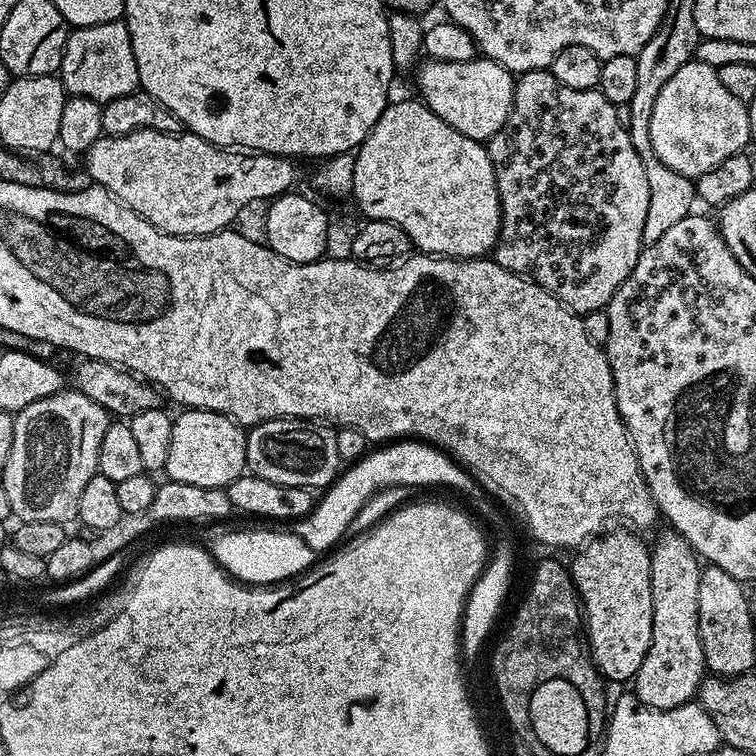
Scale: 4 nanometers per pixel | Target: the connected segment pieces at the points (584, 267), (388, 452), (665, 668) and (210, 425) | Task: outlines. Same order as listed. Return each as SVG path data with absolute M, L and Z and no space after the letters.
M551 71L525 72L516 80L514 102L502 130L486 141L500 199L496 263L545 288L577 314L607 309L645 247L642 226L646 226L650 186L625 121L616 112L617 105L595 88L570 90L555 80Z
M405 438L373 447L362 457L347 465L336 479L323 489L324 496L315 501L312 512L291 525L290 531L302 538L315 554L324 554L335 549L349 535L351 522L372 496L378 495L385 488L453 488L456 492L468 496L472 492L471 483L463 484L460 480L469 479L468 470L447 452L415 438Z
M667 530L656 541L651 541L650 551L650 594L654 606L654 626L650 650L646 650L646 658L642 658L642 666L638 666L634 677L634 694L647 708L670 710L697 699L700 683L706 679L706 665L702 654L702 642L698 634L698 582L702 571L702 561L696 551L675 530Z
M190 408L179 413L172 421L170 458L166 458L164 472L167 479L190 482L190 486L210 486L227 489L239 476L245 475L245 429L220 412Z

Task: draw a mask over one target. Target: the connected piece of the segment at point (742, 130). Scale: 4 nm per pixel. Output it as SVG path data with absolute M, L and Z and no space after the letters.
M695 58L688 60L686 66L662 86L658 102L654 102L654 114L650 114L650 143L654 146L654 154L658 154L670 170L678 170L683 176L695 178L714 170L714 166L722 166L726 158L741 155L752 139L748 105L738 102L734 94L722 87L714 66L706 66L706 62L698 62Z

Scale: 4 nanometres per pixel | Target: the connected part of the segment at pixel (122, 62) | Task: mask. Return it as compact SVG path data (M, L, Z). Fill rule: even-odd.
M119 19L85 28L72 28L58 75L68 96L90 98L101 106L137 91L140 88L138 62L134 62L134 46L130 42L128 25Z

